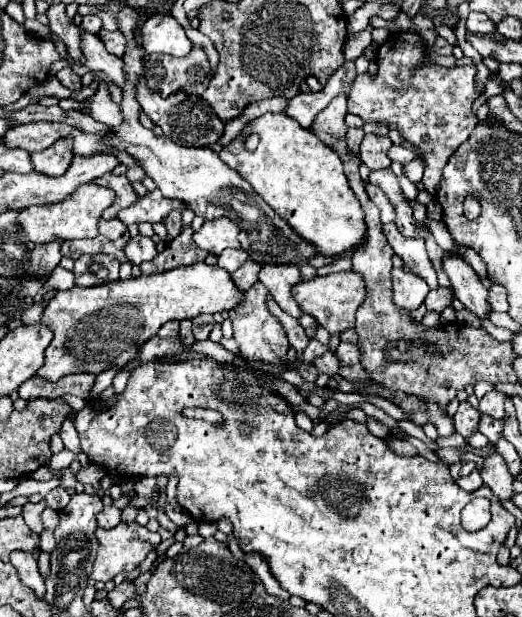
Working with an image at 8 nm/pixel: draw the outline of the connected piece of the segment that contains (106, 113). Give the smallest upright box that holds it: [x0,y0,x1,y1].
[91,81,123,127]

